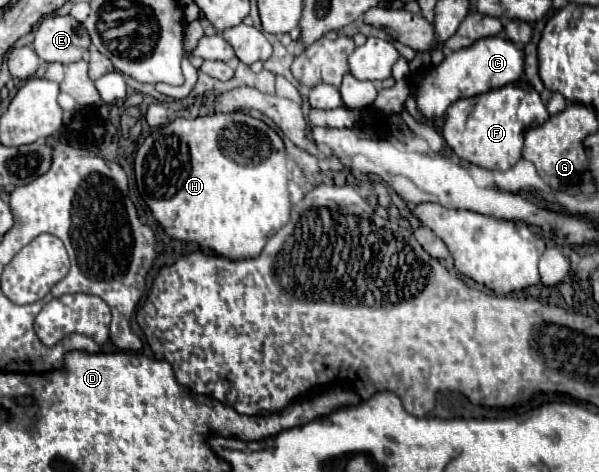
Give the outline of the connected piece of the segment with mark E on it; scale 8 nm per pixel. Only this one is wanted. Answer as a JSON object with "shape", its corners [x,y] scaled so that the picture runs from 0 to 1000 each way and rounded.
{"shape":[[[75,34],[58,72],[58,110],[78,131],[129,131],[152,97],[145,64],[139,68],[119,34]]]}

